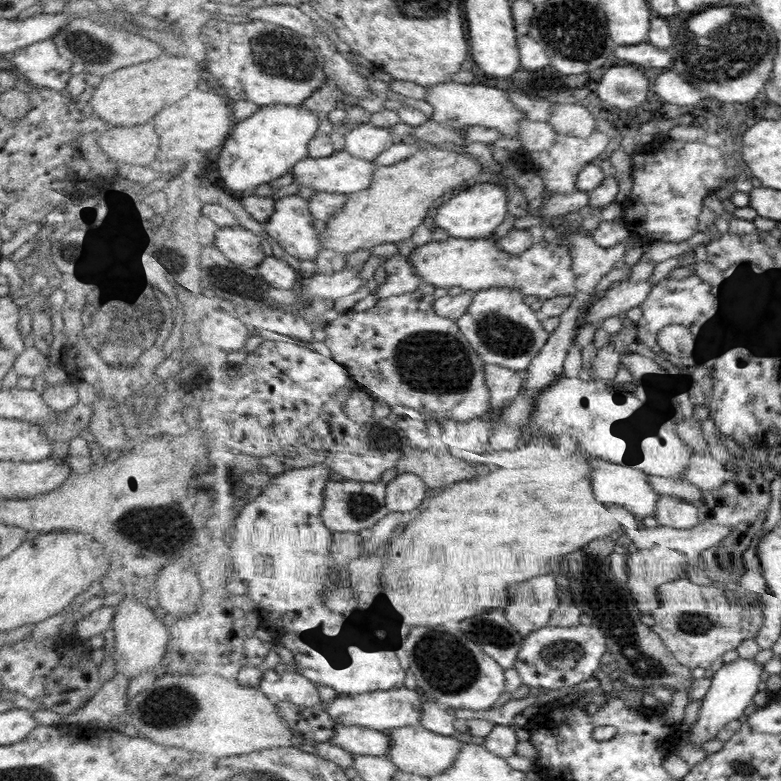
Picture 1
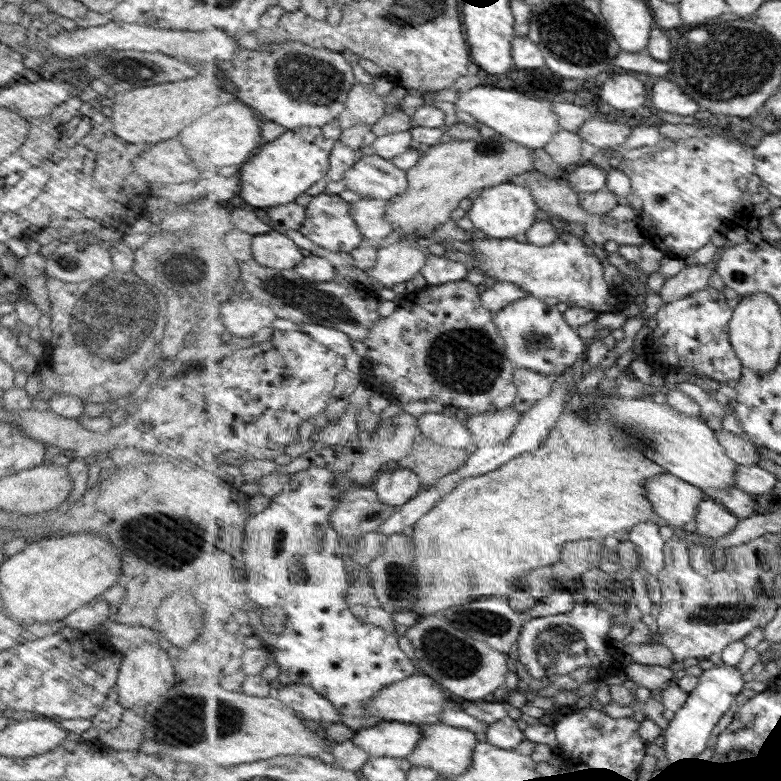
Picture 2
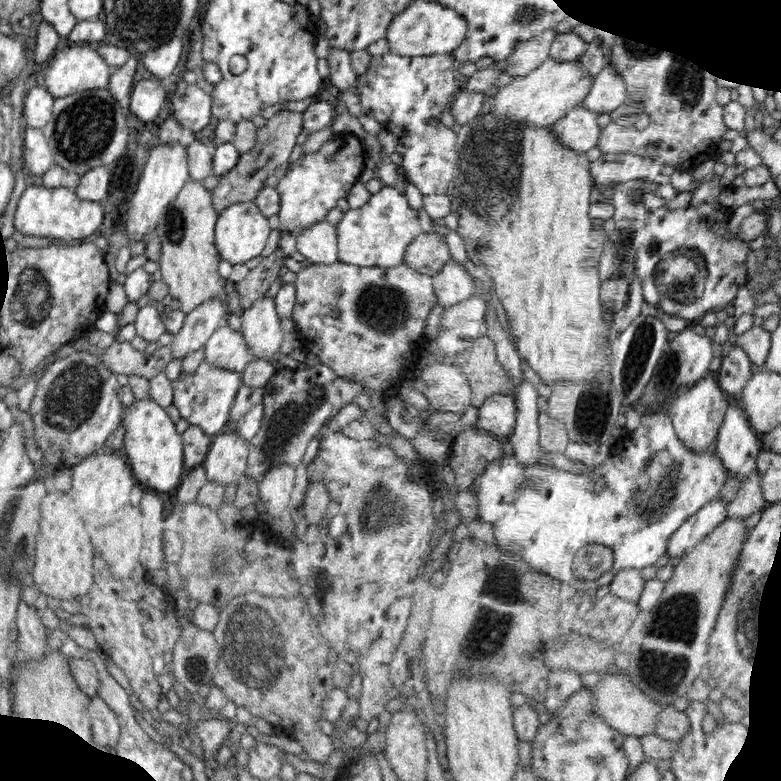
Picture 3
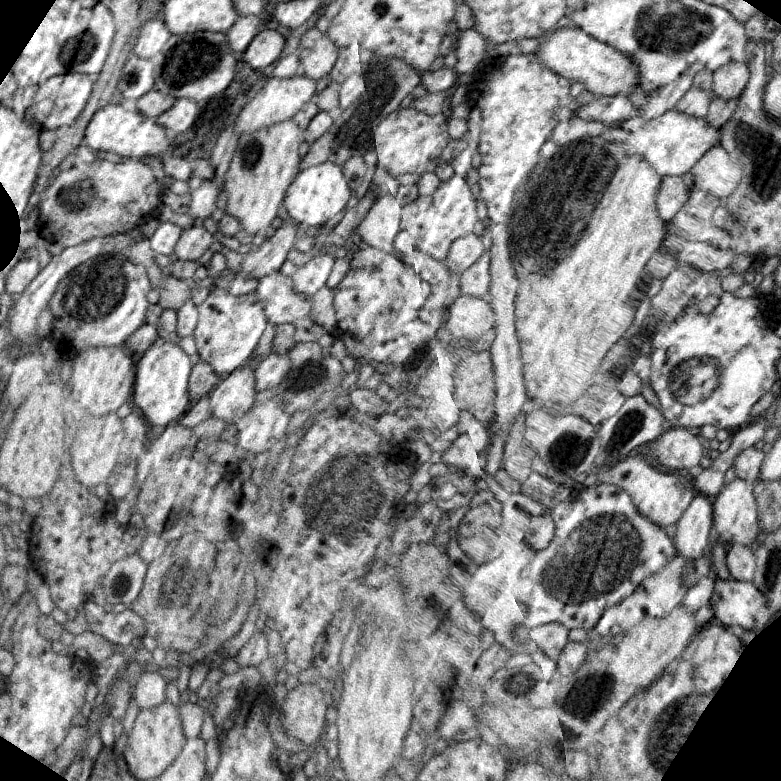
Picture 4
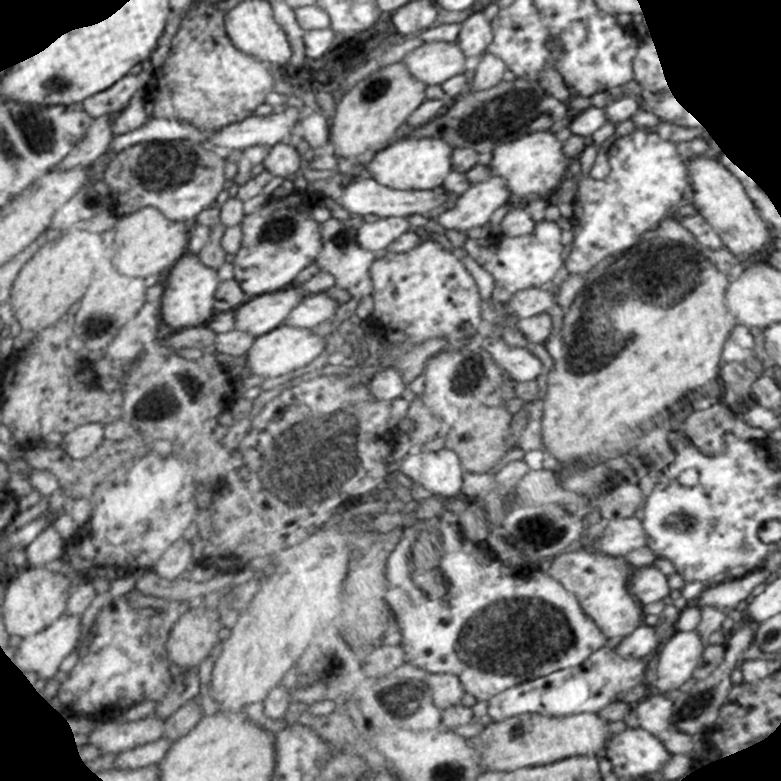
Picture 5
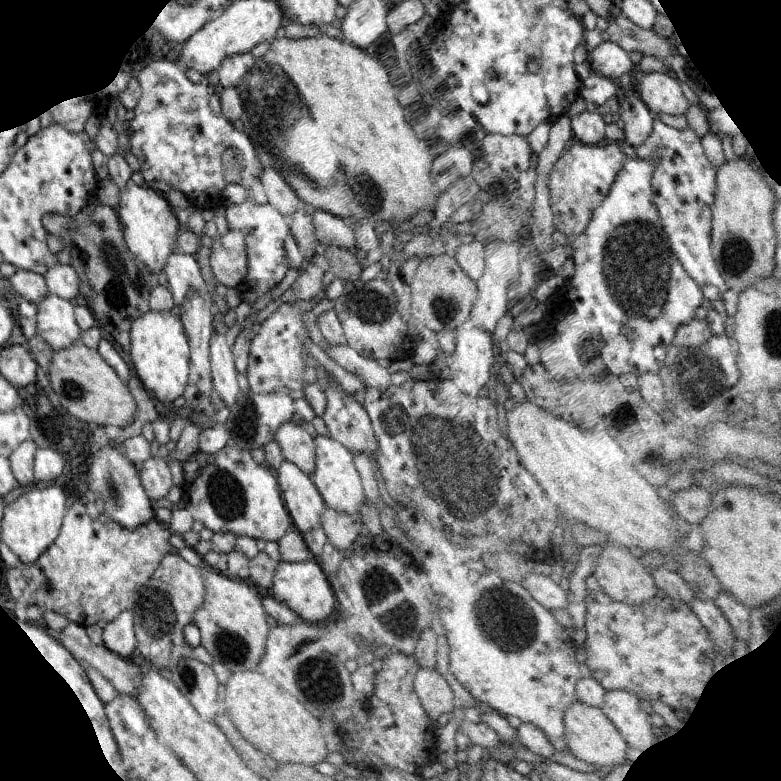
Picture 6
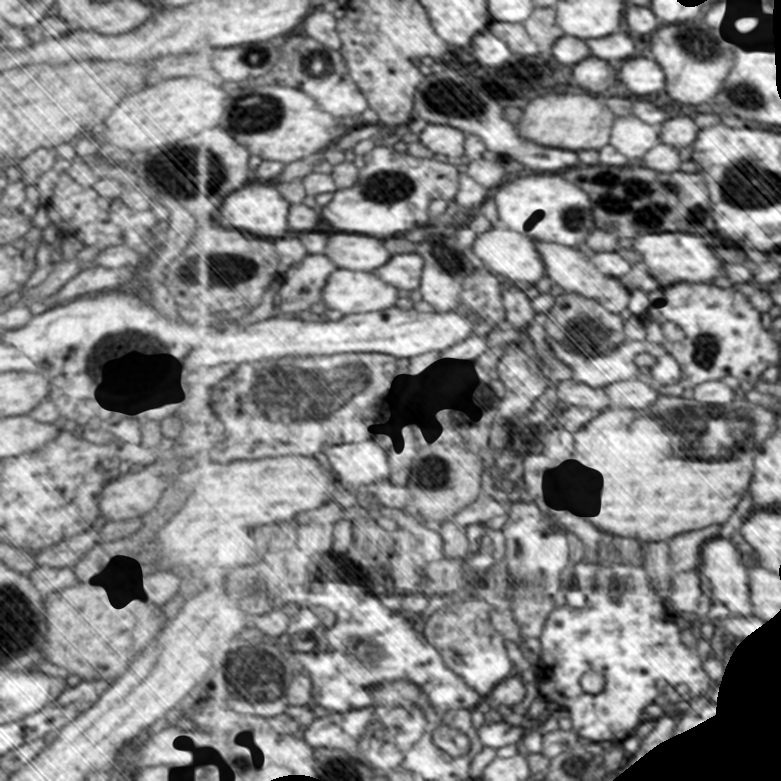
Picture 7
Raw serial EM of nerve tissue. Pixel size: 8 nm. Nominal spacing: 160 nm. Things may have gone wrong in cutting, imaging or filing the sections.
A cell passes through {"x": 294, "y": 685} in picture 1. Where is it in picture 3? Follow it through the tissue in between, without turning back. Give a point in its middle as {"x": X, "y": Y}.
{"x": 688, "y": 534}

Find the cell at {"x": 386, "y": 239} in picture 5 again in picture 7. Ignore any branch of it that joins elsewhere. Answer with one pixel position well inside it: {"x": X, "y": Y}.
{"x": 512, "y": 255}

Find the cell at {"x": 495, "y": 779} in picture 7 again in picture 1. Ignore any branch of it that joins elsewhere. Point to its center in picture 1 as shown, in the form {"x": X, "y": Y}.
{"x": 417, "y": 751}

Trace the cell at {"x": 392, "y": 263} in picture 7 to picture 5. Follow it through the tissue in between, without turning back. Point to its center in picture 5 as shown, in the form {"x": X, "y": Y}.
{"x": 317, "y": 307}

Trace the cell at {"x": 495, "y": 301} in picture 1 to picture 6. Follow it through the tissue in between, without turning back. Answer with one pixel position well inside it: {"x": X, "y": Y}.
{"x": 263, "y": 229}

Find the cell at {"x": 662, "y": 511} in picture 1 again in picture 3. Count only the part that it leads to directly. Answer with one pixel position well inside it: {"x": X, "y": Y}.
{"x": 606, "y": 95}

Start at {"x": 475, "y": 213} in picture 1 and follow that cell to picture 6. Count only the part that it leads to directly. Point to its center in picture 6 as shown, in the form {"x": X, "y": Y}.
{"x": 159, "y": 339}

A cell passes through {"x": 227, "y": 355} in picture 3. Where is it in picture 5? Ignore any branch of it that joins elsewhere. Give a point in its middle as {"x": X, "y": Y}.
{"x": 341, "y": 254}

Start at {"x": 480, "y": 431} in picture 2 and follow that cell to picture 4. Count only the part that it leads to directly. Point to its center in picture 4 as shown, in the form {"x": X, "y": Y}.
{"x": 476, "y": 281}

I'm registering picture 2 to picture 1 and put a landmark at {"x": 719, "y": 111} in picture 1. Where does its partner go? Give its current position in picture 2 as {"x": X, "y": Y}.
{"x": 727, "y": 125}

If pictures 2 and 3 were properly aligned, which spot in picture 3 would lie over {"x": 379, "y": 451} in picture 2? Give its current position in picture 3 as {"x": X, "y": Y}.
{"x": 458, "y": 422}

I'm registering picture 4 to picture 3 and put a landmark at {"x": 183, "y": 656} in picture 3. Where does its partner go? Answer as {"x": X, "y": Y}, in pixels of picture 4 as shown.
{"x": 108, "y": 580}

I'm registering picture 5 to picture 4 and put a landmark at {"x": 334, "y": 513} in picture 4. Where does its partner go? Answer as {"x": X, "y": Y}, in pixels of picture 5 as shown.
{"x": 291, "y": 476}

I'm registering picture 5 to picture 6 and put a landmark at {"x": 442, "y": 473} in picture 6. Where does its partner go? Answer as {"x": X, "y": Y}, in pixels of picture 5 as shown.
{"x": 309, "y": 443}

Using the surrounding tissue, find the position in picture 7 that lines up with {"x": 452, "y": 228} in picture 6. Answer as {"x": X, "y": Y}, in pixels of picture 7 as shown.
{"x": 489, "y": 520}

